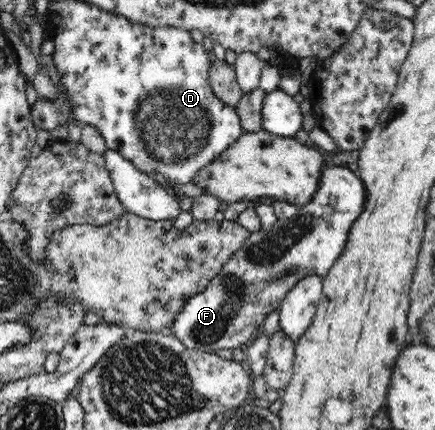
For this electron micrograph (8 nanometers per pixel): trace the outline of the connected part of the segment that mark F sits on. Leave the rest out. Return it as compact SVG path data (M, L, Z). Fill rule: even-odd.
M324 163L319 174L318 190L310 203L299 207L299 212L290 218L279 219L270 229L261 229L246 238L246 242L235 250L233 256L223 264L220 273L206 288L193 294L176 313L172 326L164 331L178 339L190 350L214 353L221 348L238 348L258 332L264 320L274 308L280 306L287 292L300 280L310 274L324 278L328 270L340 258L352 222L362 214L366 206L366 191L360 178L348 167L339 167Z

